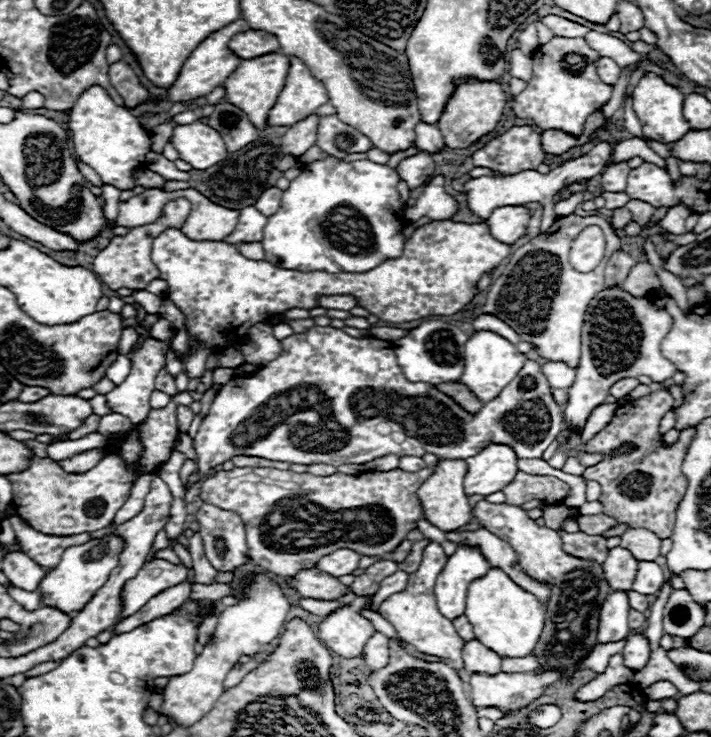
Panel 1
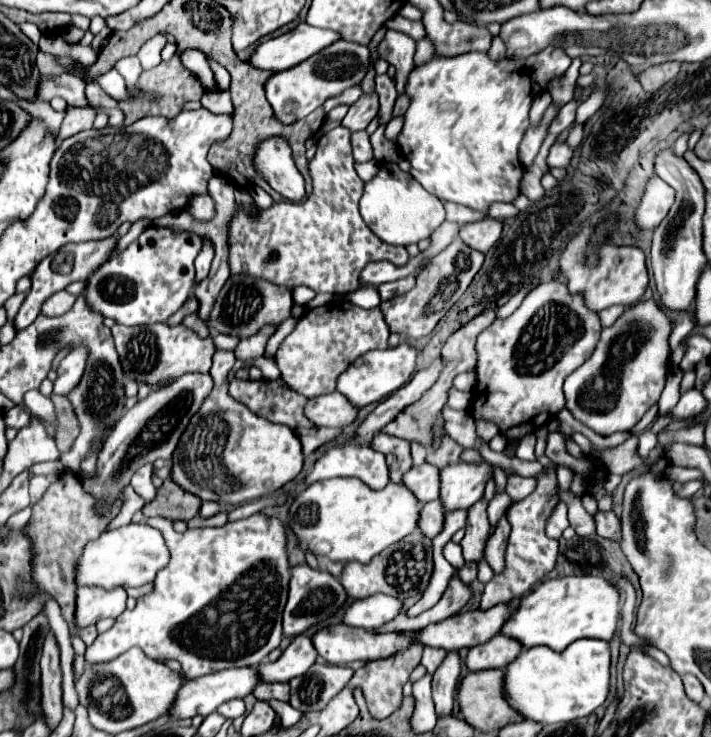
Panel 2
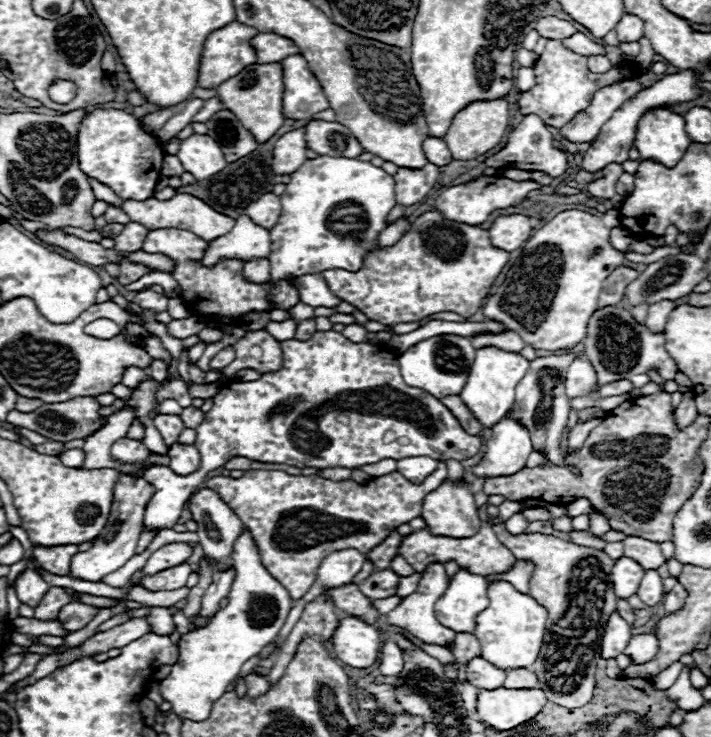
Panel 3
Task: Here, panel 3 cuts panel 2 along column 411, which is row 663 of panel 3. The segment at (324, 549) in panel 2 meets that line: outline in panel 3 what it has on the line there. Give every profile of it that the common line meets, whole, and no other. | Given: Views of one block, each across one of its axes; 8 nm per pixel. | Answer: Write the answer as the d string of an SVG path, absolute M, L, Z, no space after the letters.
M492 582L488 586L488 608L476 618L476 638L482 646L482 656L496 668L516 670L530 668L540 654L546 632L546 610L528 594L518 592L508 582Z

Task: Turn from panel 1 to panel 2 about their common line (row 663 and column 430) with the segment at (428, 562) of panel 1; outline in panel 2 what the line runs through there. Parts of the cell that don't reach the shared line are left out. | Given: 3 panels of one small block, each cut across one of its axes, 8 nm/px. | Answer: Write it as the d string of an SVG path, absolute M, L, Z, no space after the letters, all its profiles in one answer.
M444 432L442 440L440 440L440 446L436 450L432 450L432 454L426 456L426 462L436 464L438 468L444 468L448 464L456 464L460 460L462 452L464 452L464 448Z

